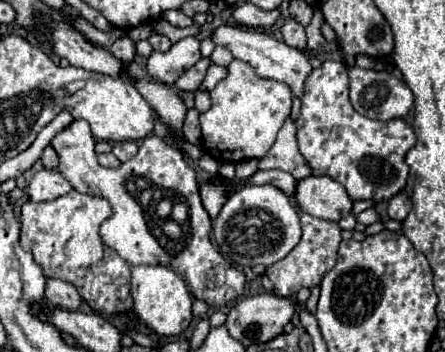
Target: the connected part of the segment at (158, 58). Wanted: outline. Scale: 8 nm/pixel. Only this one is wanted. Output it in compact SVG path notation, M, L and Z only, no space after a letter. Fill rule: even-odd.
M189 36L175 42L167 52L153 52L147 58L147 72L165 84L173 84L199 58L199 40Z

